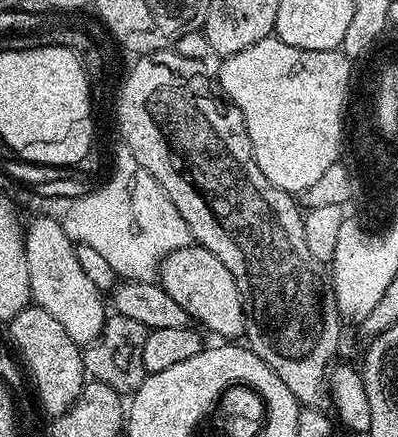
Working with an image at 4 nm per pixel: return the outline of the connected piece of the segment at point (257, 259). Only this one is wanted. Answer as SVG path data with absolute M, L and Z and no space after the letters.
M161 49L156 53L148 53L146 61L142 61L141 65L138 65L134 70L133 77L127 81L126 89L123 89L122 126L126 137L129 138L130 145L134 148L133 154L137 154L141 162L140 167L146 165L148 175L152 175L152 179L156 179L156 183L160 183L160 187L164 187L168 199L172 199L172 203L176 203L176 211L180 211L180 215L184 215L184 223L188 223L191 238L208 251L212 251L212 255L216 255L216 259L220 259L220 263L224 263L224 267L228 267L228 271L232 271L232 279L236 279L236 287L240 291L242 306L246 312L245 344L253 353L260 355L260 359L264 359L264 363L268 363L268 367L272 367L272 371L276 371L276 375L280 375L280 379L284 379L284 387L288 387L288 391L292 391L292 395L296 395L299 406L325 410L331 404L328 378L336 361L334 356L338 353L338 340L341 339L342 328L344 328L344 322L338 316L337 299L334 297L333 287L328 280L327 266L321 261L312 259L312 255L308 251L306 240L304 240L304 223L302 222L304 213L299 202L280 187L268 183L264 171L260 171L254 158L254 148L246 130L244 115L235 105L227 104L211 70L209 73L206 67L208 67L206 61L184 59L184 55L180 55L174 49Z

